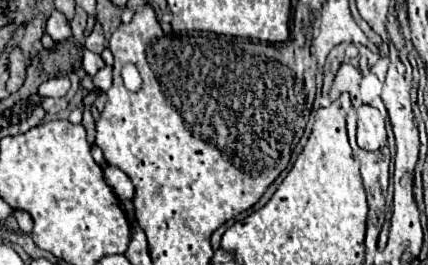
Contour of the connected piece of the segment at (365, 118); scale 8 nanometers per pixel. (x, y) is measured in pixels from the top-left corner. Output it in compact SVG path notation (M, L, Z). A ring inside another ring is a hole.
M361 105L357 111L357 145L365 151L379 151L387 145L385 121L381 113L369 105Z

